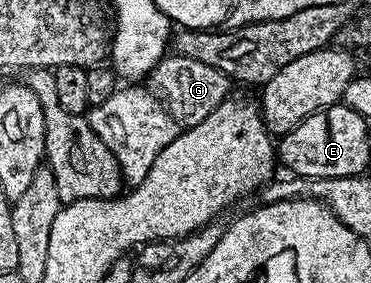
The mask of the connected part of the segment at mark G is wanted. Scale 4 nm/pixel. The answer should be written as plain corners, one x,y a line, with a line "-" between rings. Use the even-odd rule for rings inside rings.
166,54
158,61
150,73
151,80
155,95
181,129
198,126
202,118
214,114
214,110
222,106
222,102
228,99
234,88
233,81
222,70
214,70
214,66
206,66
206,62
175,54

